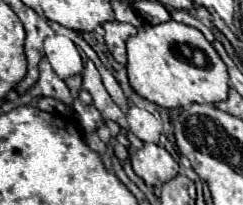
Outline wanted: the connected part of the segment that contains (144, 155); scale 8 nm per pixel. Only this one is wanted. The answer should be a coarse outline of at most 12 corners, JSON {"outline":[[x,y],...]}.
{"outline":[[159,144],[133,152],[135,174],[149,188],[179,174],[179,164]]}

